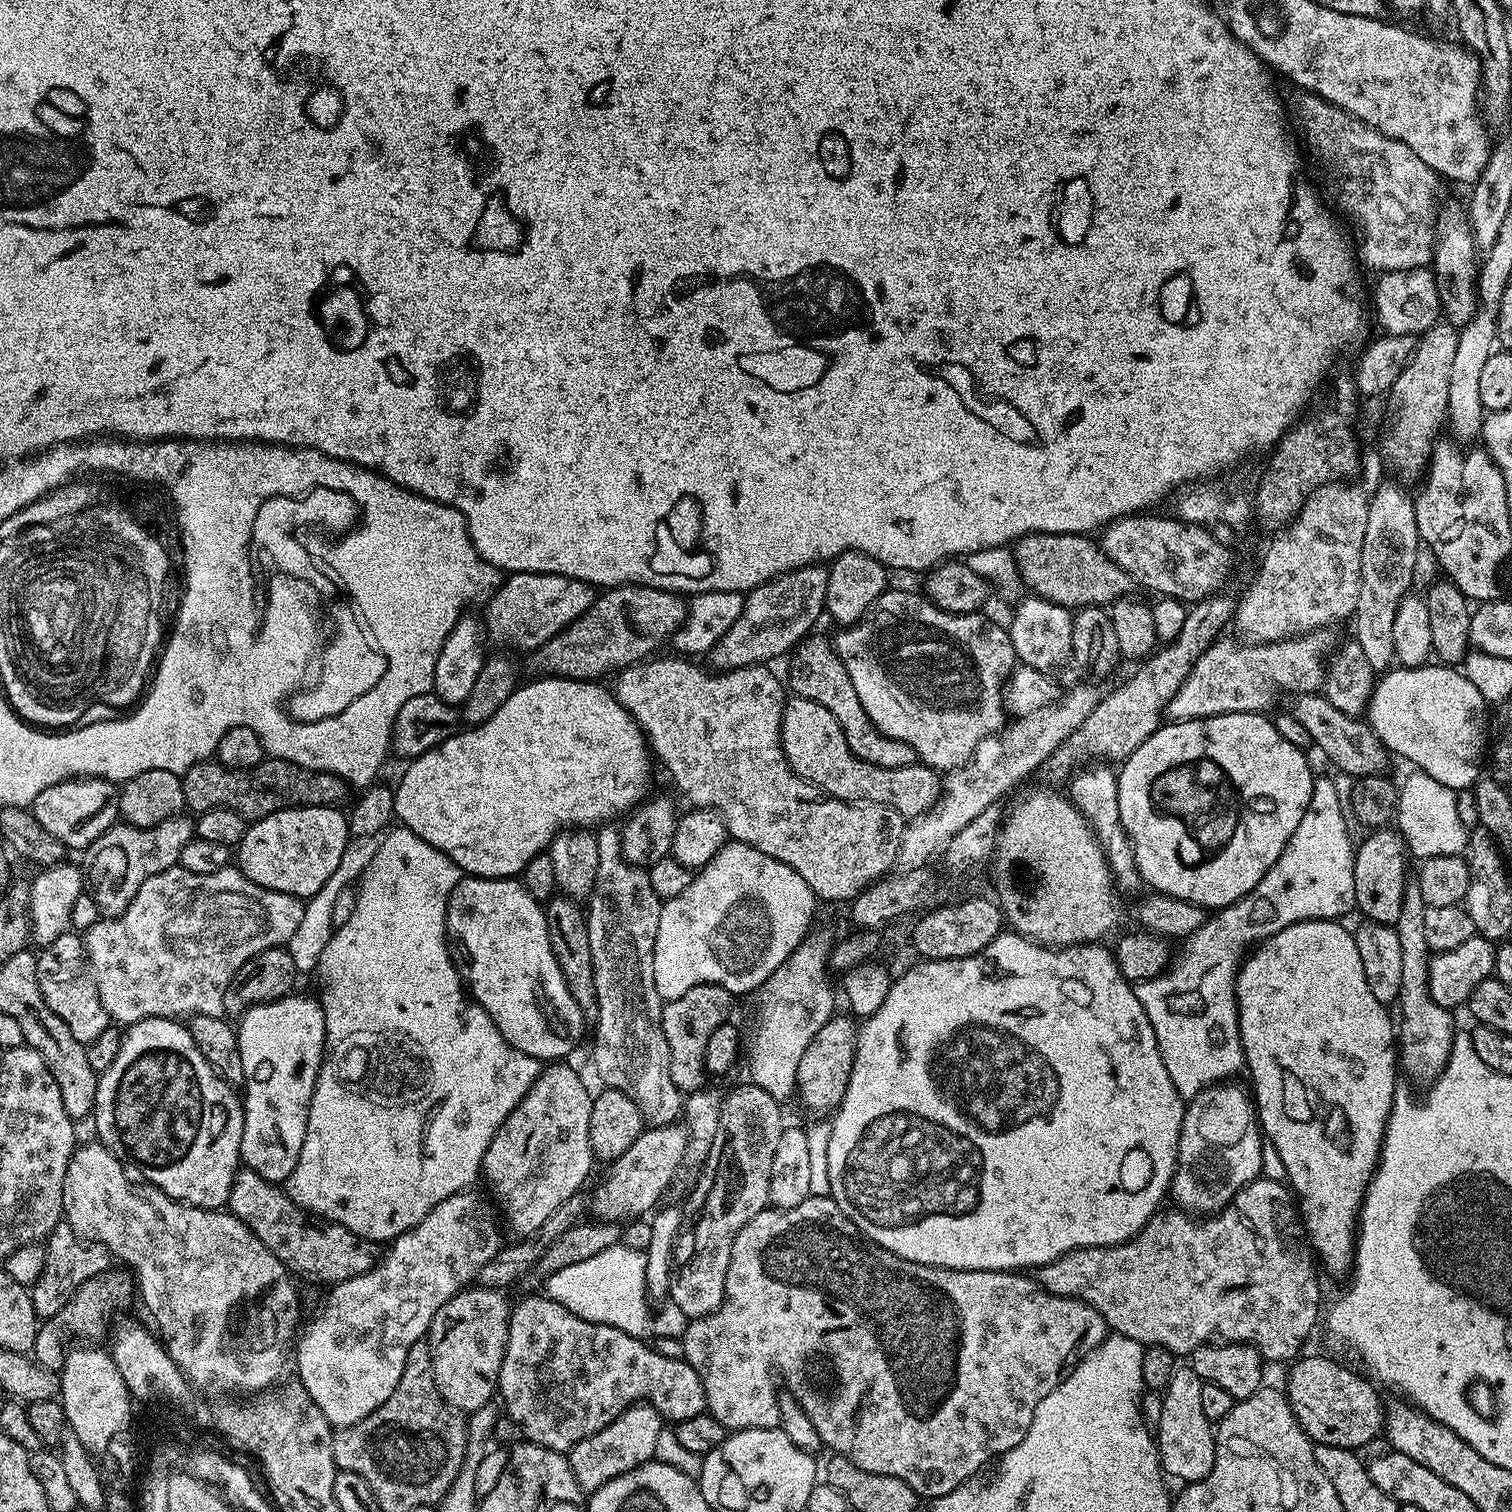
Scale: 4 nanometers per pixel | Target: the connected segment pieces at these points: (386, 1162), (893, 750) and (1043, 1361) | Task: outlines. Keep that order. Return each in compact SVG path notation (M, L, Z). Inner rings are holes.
M392 826L383 833L378 850L370 866L360 875L356 891L354 912L346 924L333 931L330 942L318 958L314 977L320 983L318 999L324 1011L324 1060L316 1076L312 1101L308 1107L306 1142L302 1142L302 1154L298 1154L298 1166L288 1176L286 1191L299 1208L307 1208L313 1216L321 1216L334 1224L341 1224L354 1234L367 1240L391 1242L404 1232L409 1232L438 1202L454 1194L471 1189L482 1172L484 1155L506 1118L522 1102L542 1071L539 1060L526 1058L522 1050L509 1048L506 1038L494 1026L490 1014L482 1010L475 999L466 991L460 972L452 964L452 954L446 934L446 910L452 898L454 886L462 883L462 873L455 862L444 852L439 852L430 842L422 842L403 826Z
M812 634L807 637L791 653L792 669L788 672L787 683L792 683L791 691L802 698L810 698L810 702L818 702L818 706L826 706L830 714L842 726L842 734L846 734L846 746L862 762L870 762L874 766L883 768L897 768L898 766L910 766L917 763L918 757L906 742L898 738L890 738L870 722L870 714L862 710L862 701L854 690L854 682L850 682L850 674L846 674L846 666L842 658L838 658L836 649L831 639L823 640L822 637Z
M809 1196L798 1206L793 1208L781 1208L777 1210L775 1207L769 1206L763 1212L754 1214L754 1218L750 1218L750 1222L746 1222L746 1226L742 1226L742 1230L738 1230L738 1234L732 1243L732 1257L730 1258L730 1270L726 1274L726 1294L722 1306L718 1306L716 1312L711 1312L709 1316L697 1316L689 1319L688 1328L682 1337L684 1341L683 1359L688 1361L690 1366L694 1366L694 1370L698 1374L698 1378L702 1378L702 1386L706 1390L706 1409L707 1415L712 1416L718 1422L724 1424L725 1429L739 1430L741 1428L778 1428L780 1426L780 1397L776 1390L768 1384L770 1373L764 1369L764 1362L758 1360L758 1356L748 1360L748 1334L770 1334L770 1330L778 1328L780 1324L784 1324L786 1320L792 1319L792 1336L784 1336L784 1340L780 1340L780 1344L784 1344L784 1348L780 1348L780 1352L772 1352L772 1369L777 1373L781 1372L784 1375L787 1391L791 1392L796 1400L802 1406L802 1410L806 1410L806 1414L810 1418L810 1422L814 1422L814 1430L818 1430L820 1435L821 1445L828 1444L833 1449L833 1453L850 1458L850 1462L854 1462L854 1466L862 1466L862 1470L870 1470L874 1474L890 1474L894 1478L902 1478L902 1482L906 1482L916 1492L917 1497L935 1498L942 1494L950 1494L950 1490L955 1488L964 1488L967 1485L967 1480L983 1466L987 1460L995 1461L997 1458L1003 1457L1005 1452L1010 1451L1014 1446L1018 1446L1018 1442L1022 1442L1022 1438L1026 1438L1026 1430L1030 1430L1030 1422L1034 1422L1034 1410L1038 1406L1038 1402L1042 1402L1042 1398L1046 1398L1046 1394L1050 1394L1050 1390L1060 1387L1062 1377L1065 1375L1066 1369L1071 1370L1081 1363L1083 1357L1089 1355L1093 1348L1097 1348L1104 1337L1109 1335L1110 1329L1108 1324L1102 1318L1102 1314L1098 1314L1098 1310L1094 1310L1089 1304L1084 1304L1080 1300L1074 1298L1066 1298L1058 1294L1050 1294L1045 1288L1032 1280L1028 1274L1015 1272L991 1272L990 1270L956 1270L955 1268L935 1268L929 1264L919 1264L910 1260L902 1260L894 1255L890 1250L886 1250L882 1244L876 1243L871 1236L864 1236L862 1230L858 1230L858 1226L854 1226L854 1222L850 1222L850 1218L846 1218L846 1214L842 1214L839 1206L827 1196Z

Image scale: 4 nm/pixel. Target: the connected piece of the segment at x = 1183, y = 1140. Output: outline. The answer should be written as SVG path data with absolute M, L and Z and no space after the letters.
M1224 1082L1219 1086L1203 1088L1194 1099L1187 1101L1184 1109L1184 1121L1182 1122L1182 1134L1178 1138L1178 1158L1176 1159L1176 1173L1172 1179L1170 1189L1171 1199L1176 1199L1181 1209L1189 1214L1215 1214L1228 1205L1234 1198L1234 1194L1238 1190L1246 1187L1251 1180L1257 1179L1261 1175L1264 1164L1265 1143L1262 1141L1262 1133L1258 1123L1258 1109L1254 1103L1253 1097L1247 1091L1244 1092L1240 1088L1235 1088L1232 1082Z

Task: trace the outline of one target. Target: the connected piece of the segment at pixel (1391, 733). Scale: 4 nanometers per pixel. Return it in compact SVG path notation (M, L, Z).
M1429 662L1424 664L1421 668L1402 668L1396 666L1391 670L1385 671L1383 675L1373 683L1372 697L1368 699L1368 707L1366 709L1366 723L1368 727L1371 728L1373 734L1384 743L1385 749L1387 749L1389 753L1395 754L1395 752L1397 752L1402 759L1409 760L1412 766L1415 766L1419 771L1430 774L1430 778L1434 778L1434 782L1442 782L1442 786L1459 790L1462 788L1471 788L1477 780L1481 779L1480 759L1482 759L1483 756L1485 759L1486 749L1490 744L1490 712L1488 716L1488 708L1490 708L1489 701L1484 700L1482 694L1478 694L1478 686L1474 686L1474 682L1470 682L1470 678L1466 678L1463 671L1457 670L1455 667L1445 666L1439 662Z

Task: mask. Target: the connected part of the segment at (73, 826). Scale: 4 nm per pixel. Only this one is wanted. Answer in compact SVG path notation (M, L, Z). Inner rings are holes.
M77 778L64 780L50 786L34 798L30 810L49 834L54 834L65 849L88 849L104 831L117 823L120 815L120 793L117 785L110 780Z

